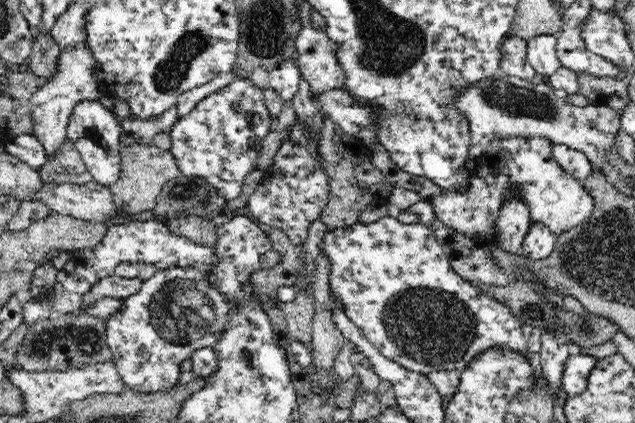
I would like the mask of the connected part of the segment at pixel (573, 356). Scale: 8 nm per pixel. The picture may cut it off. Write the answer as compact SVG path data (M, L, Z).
M573 350L565 362L561 375L562 389L569 395L581 394L586 387L587 377L598 359Z

